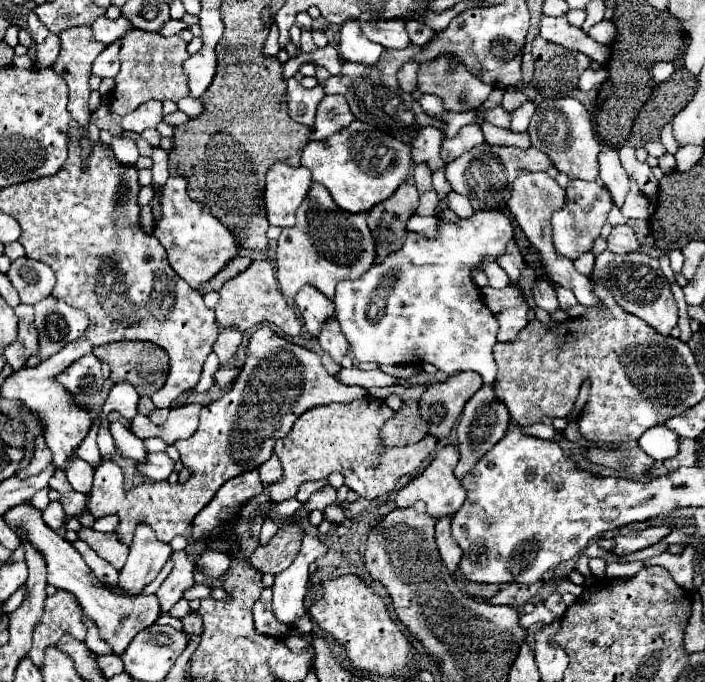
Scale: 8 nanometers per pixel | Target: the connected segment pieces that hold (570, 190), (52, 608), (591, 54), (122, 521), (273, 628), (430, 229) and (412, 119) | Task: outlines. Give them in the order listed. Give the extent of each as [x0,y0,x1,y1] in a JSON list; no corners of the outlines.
[[552,180,612,260],[30,590,86,666],[542,16,610,64],[88,326,364,546],[254,588,290,637],[408,214,440,238],[320,44,434,144]]

